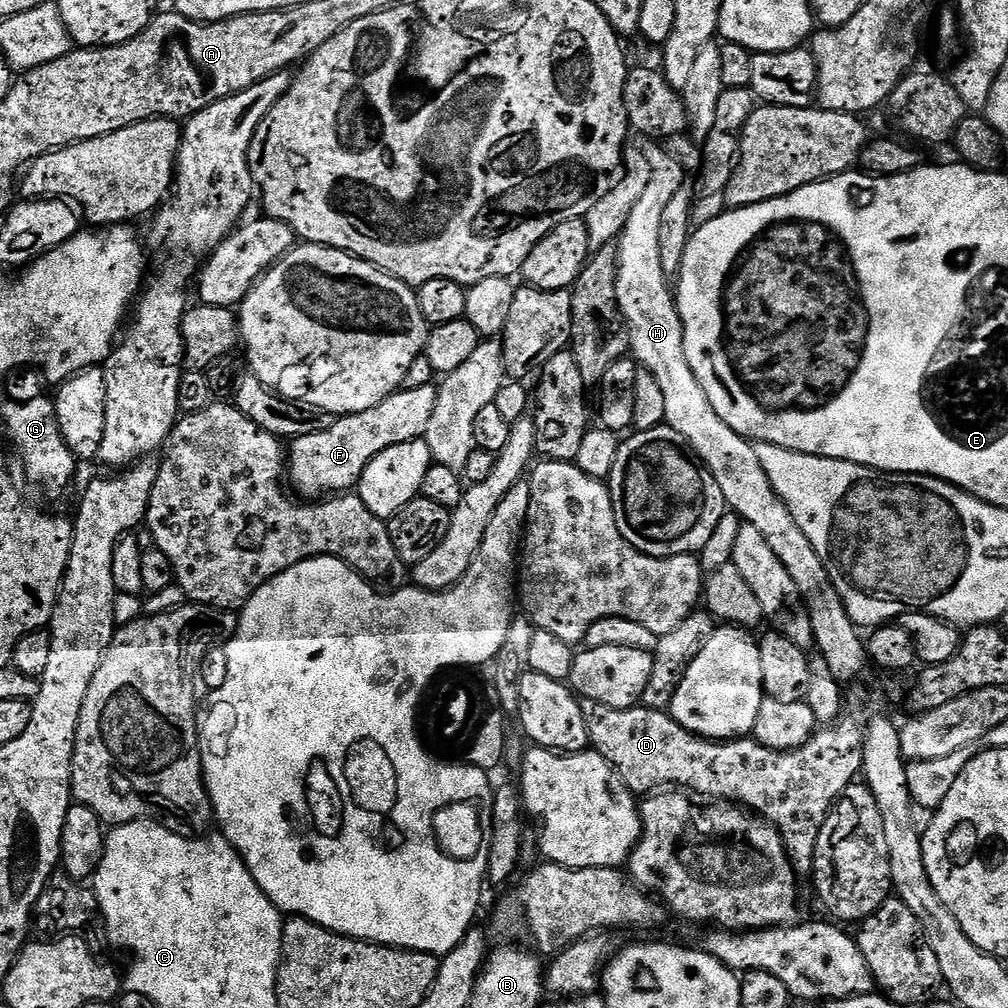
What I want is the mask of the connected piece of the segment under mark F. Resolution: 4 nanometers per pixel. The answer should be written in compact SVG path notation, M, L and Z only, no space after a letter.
M435 383L418 386L418 390L406 390L401 387L400 391L378 402L378 406L370 406L370 410L337 418L334 426L330 426L330 430L318 430L314 434L295 437L286 448L286 476L291 487L304 498L324 498L329 494L344 494L355 489L366 466L378 454L382 454L382 450L423 437L426 425L430 423L430 417L434 414L436 390Z

